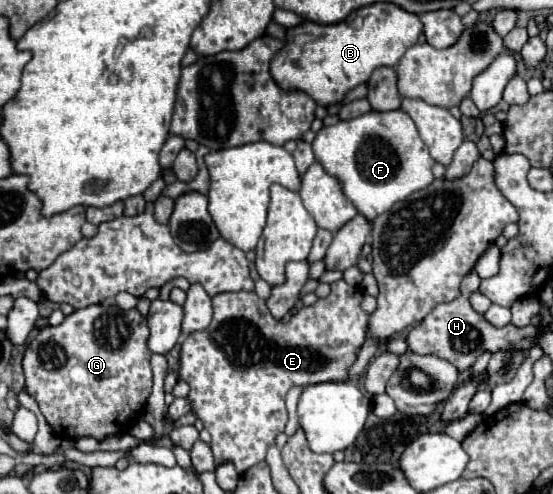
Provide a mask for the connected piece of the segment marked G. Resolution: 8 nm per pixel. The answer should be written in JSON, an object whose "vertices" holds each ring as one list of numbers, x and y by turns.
{"vertices":[[113,300,75,310,65,316,59,326,39,330,23,356,25,392,37,400,39,410,55,436,69,440,75,440,75,436,91,436,103,440,107,436,117,436,129,428,129,422,141,416,153,384,149,364,151,350,147,348,147,340,149,328,145,316,141,316,137,308,121,310]]}

